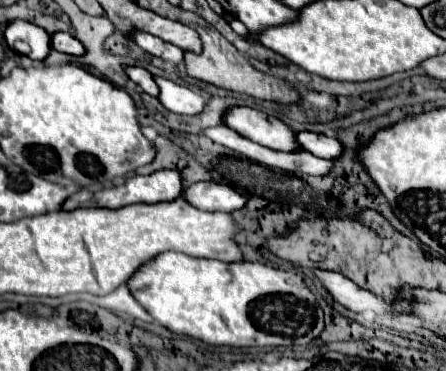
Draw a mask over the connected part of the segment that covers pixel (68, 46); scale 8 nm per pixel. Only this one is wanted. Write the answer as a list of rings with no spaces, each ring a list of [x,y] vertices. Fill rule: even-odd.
[[[63,31],[51,35],[51,47],[59,53],[69,53],[69,55],[83,55],[83,51],[85,51],[83,45],[73,35],[63,33]]]

